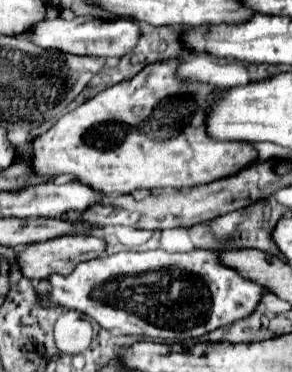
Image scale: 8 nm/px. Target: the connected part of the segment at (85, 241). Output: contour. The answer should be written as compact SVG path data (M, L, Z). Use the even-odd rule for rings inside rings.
M78 233L78 235L64 235L64 237L56 237L44 243L32 243L28 245L28 249L18 253L18 263L22 267L22 273L32 279L32 281L40 281L46 279L52 273L60 273L60 275L68 275L72 269L76 269L78 263L88 261L88 259L96 259L106 251L106 241L98 239L94 235L88 233Z

